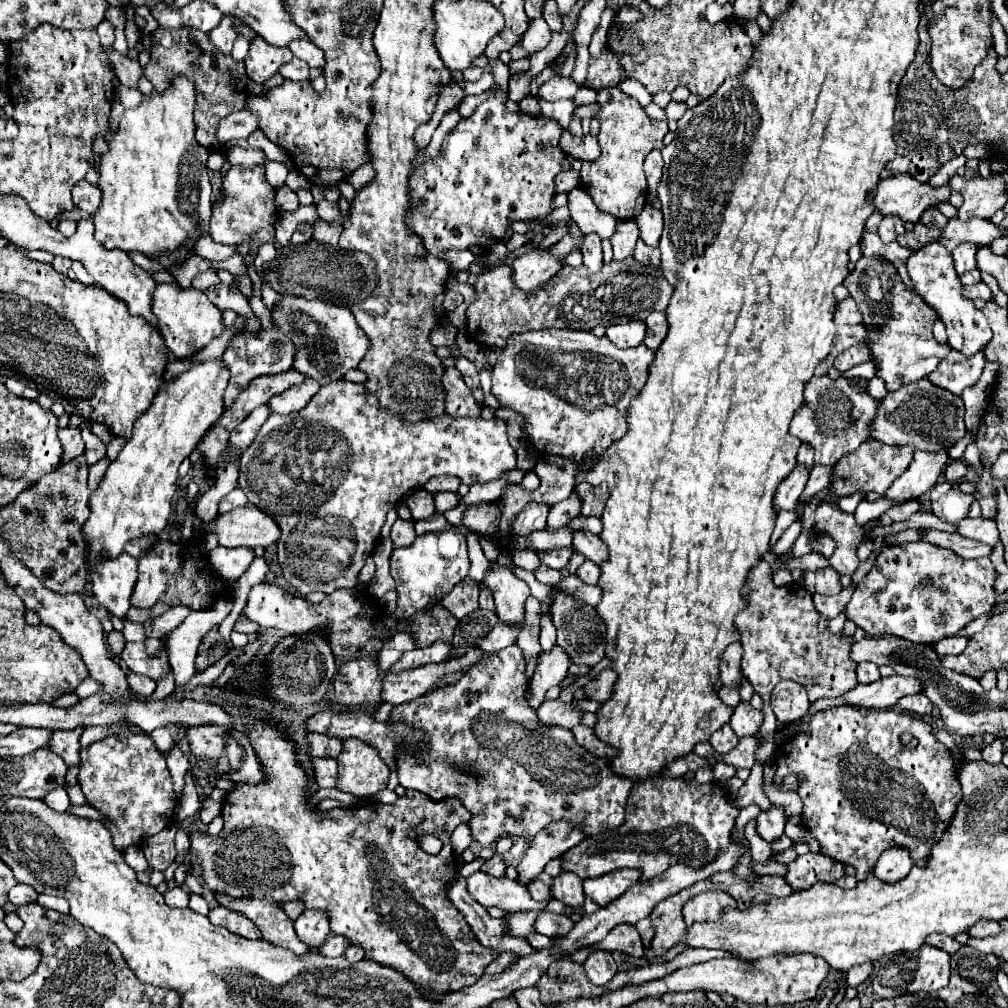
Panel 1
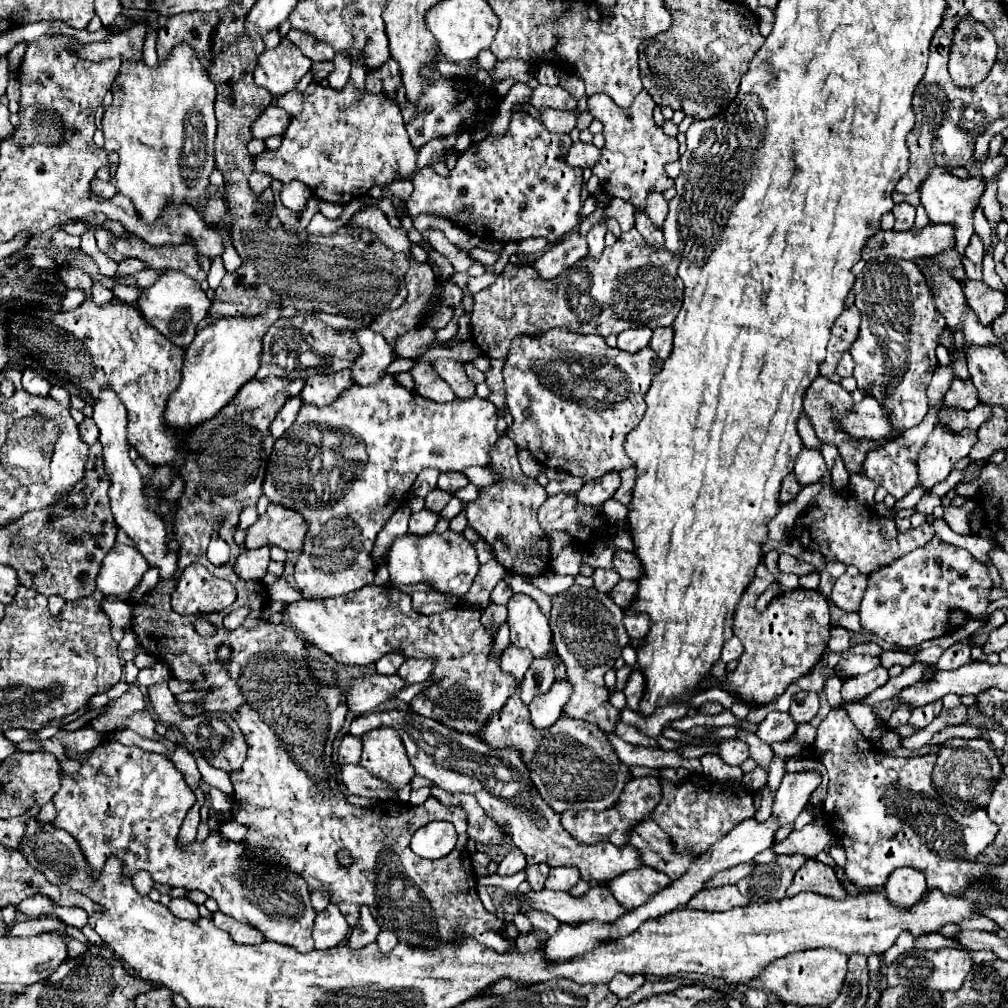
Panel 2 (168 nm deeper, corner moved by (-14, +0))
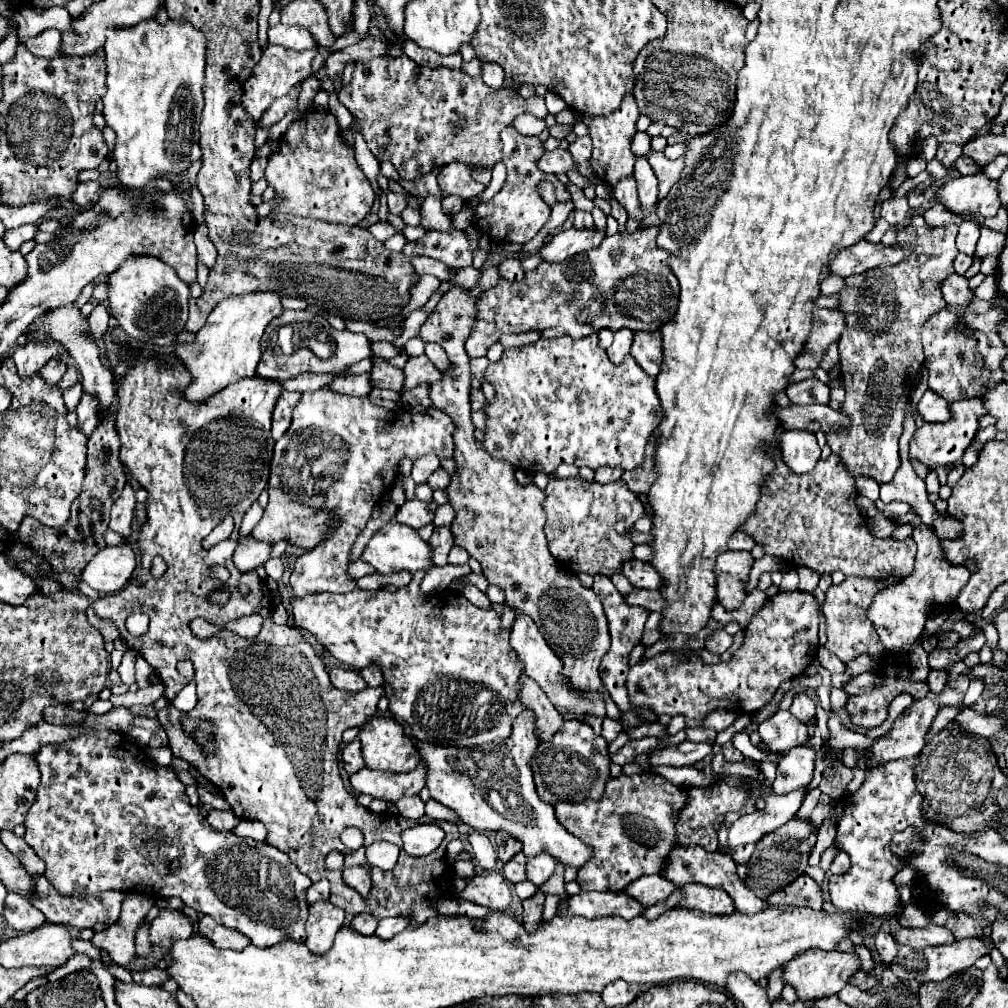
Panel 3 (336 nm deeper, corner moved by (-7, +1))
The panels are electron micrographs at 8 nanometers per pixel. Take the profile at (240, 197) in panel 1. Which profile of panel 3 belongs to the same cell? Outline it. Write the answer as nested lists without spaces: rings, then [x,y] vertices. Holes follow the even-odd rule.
[[[257,156],[257,158],[251,162],[251,180],[253,180],[253,182],[261,180],[263,174],[265,174],[265,168],[267,168],[267,158]]]

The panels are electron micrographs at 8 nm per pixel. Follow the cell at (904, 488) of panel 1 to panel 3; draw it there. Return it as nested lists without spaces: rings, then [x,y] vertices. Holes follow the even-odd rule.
[[[971,398],[971,400],[959,400],[953,402],[951,406],[951,418],[947,422],[937,422],[937,424],[923,424],[921,428],[915,430],[913,438],[911,438],[911,450],[909,454],[917,460],[921,460],[923,464],[927,464],[929,468],[933,466],[945,466],[945,464],[953,464],[957,460],[961,460],[963,452],[967,450],[967,446],[971,444],[971,440],[975,438],[977,430],[979,430],[979,416],[985,414],[985,406],[981,404],[981,398]]]

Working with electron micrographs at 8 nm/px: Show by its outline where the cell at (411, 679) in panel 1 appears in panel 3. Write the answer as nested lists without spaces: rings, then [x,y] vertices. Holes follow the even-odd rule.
[[[329,668],[329,680],[335,688],[339,690],[349,690],[349,692],[359,692],[365,688],[365,680],[353,672],[353,670],[341,670],[341,668]]]

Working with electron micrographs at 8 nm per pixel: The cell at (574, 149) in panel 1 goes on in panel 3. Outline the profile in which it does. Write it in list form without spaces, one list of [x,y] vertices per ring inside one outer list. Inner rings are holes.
[[[557,148],[557,150],[545,152],[541,156],[539,168],[545,174],[565,174],[569,170],[575,170],[575,164],[573,164],[573,158],[571,158],[571,152],[569,150]]]

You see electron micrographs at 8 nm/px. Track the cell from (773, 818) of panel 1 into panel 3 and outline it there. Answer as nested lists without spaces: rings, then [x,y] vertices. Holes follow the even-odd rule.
[[[809,746],[791,748],[777,764],[777,778],[773,782],[775,794],[787,794],[795,788],[805,788],[813,780],[815,750]]]

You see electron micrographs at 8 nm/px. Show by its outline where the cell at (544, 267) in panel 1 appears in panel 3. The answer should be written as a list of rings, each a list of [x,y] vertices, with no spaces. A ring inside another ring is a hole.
[[[567,228],[555,234],[549,242],[545,242],[539,252],[547,262],[563,262],[569,256],[597,248],[597,244],[601,244],[603,238],[605,238],[605,232],[597,228],[591,228],[591,230]]]

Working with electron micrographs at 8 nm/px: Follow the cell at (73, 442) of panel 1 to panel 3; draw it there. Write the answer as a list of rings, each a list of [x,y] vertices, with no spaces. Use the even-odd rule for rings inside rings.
[[[83,394],[77,406],[77,416],[79,416],[79,430],[85,436],[89,436],[97,428],[97,400],[93,400],[93,396],[89,394]]]

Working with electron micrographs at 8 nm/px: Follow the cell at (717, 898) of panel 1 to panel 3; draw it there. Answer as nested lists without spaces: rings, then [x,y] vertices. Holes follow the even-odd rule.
[[[701,884],[683,886],[683,898],[679,906],[701,910],[705,914],[733,914],[735,912],[733,900],[723,888],[709,888]]]

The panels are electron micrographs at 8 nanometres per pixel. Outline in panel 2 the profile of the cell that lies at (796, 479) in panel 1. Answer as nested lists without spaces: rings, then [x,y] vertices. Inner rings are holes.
[[[804,449],[800,453],[800,457],[796,459],[794,475],[802,487],[806,487],[814,481],[820,481],[824,477],[824,473],[826,473],[826,463],[824,463],[824,457],[820,455],[820,451]]]

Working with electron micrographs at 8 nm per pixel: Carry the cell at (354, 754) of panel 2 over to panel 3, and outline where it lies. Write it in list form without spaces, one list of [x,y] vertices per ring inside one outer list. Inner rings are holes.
[[[355,738],[351,744],[345,746],[345,750],[343,750],[343,764],[345,764],[347,774],[355,774],[361,768],[365,768],[365,762],[363,762],[363,756],[361,756],[361,742],[359,742],[359,738]]]

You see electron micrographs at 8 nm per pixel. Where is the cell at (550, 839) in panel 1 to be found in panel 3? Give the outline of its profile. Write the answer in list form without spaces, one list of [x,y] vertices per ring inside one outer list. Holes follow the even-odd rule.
[[[633,774],[633,776],[609,778],[601,800],[555,804],[555,816],[559,824],[593,849],[592,857],[577,873],[577,882],[581,890],[621,892],[639,876],[663,872],[665,864],[669,862],[669,852],[677,846],[675,822],[677,822],[677,812],[681,812],[681,806],[685,806],[685,792],[687,792],[685,788],[675,786],[657,774]]]

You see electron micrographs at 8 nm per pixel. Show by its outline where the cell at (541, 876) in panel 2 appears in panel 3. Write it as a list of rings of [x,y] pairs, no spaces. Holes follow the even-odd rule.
[[[517,852],[517,856],[513,856],[513,860],[509,860],[505,866],[503,866],[503,876],[509,880],[509,882],[521,882],[525,880],[525,854],[523,852]]]

